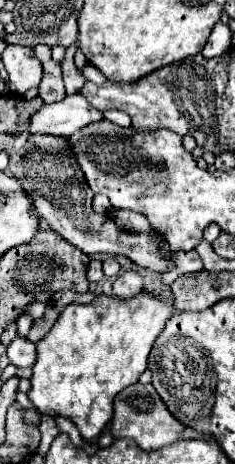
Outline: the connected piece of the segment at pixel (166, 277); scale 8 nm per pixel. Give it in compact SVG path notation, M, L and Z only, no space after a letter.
M173 252L171 254L173 258L173 266L169 268L169 272L161 274L161 280L163 284L171 286L179 276L183 274L189 274L189 272L197 272L201 270L201 260L199 260L199 254L191 254L191 252Z

